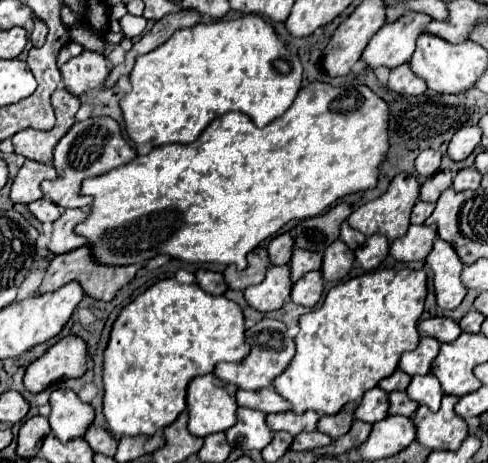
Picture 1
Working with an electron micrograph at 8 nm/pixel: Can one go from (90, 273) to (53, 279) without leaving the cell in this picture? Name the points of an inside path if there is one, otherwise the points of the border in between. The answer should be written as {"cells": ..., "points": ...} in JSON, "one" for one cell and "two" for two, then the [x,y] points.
{"cells":"one","points":[[71,267]]}

